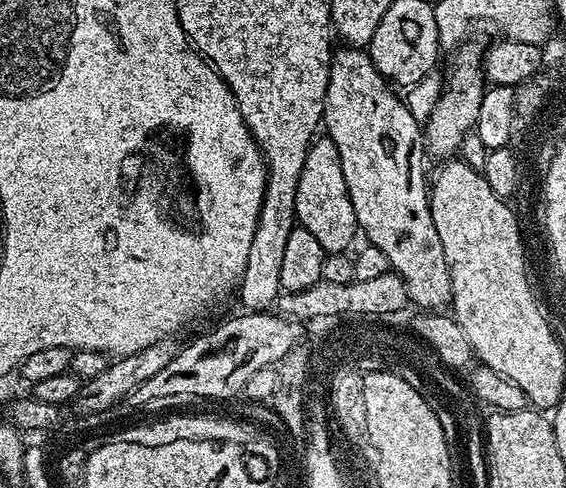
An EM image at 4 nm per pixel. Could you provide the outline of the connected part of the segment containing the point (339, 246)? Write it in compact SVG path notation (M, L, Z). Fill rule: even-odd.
M328 135L318 136L310 144L303 171L299 175L295 211L300 228L311 231L326 254L345 253L348 245L359 237L355 207L351 207L347 183L343 179L343 167L339 163L339 151Z

